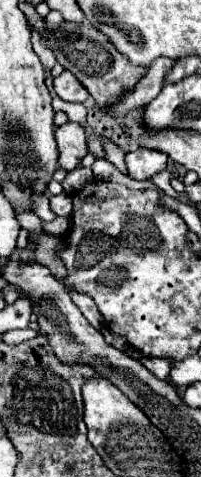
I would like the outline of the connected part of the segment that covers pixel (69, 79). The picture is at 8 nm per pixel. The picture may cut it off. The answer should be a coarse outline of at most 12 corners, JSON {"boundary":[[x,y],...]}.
{"boundary":[[68,70],[54,78],[54,92],[66,102],[84,102],[88,92]]}

